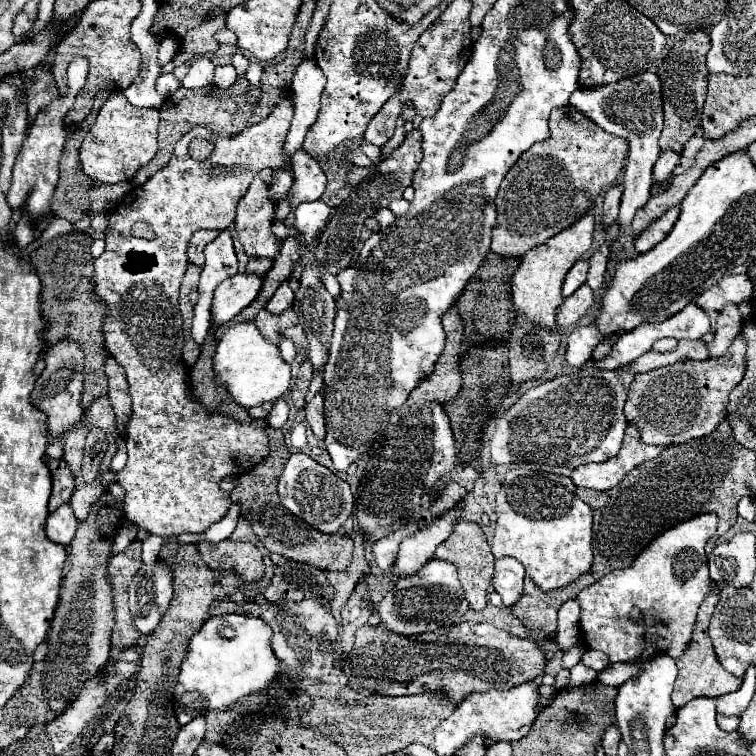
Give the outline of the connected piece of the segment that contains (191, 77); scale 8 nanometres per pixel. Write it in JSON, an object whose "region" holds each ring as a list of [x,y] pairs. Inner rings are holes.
{"region":[[[199,57],[193,61],[189,73],[185,75],[185,79],[181,81],[183,87],[187,89],[199,89],[213,83],[213,71],[215,71],[215,65],[205,59],[205,57]]]}

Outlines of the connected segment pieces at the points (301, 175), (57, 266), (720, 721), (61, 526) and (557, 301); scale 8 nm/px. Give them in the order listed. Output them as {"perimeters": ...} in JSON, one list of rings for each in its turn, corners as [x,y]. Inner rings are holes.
{"perimeters":[[[[303,149],[299,153],[295,153],[295,159],[293,159],[293,171],[295,171],[295,181],[293,181],[293,187],[289,191],[291,195],[291,211],[289,215],[283,219],[283,225],[287,227],[295,227],[295,205],[301,205],[305,201],[317,201],[321,199],[323,191],[325,191],[325,173],[323,169],[317,165],[317,161],[305,153]]],[[[71,231],[65,233],[61,237],[51,239],[45,245],[39,245],[33,253],[31,253],[31,263],[35,265],[35,269],[39,271],[39,277],[43,281],[43,317],[49,321],[49,329],[45,331],[45,341],[47,347],[59,343],[61,339],[73,339],[81,345],[81,349],[85,351],[85,391],[83,391],[83,409],[87,409],[91,405],[91,401],[99,395],[107,393],[107,375],[103,369],[103,361],[111,355],[105,349],[105,341],[103,341],[103,321],[107,317],[107,305],[101,303],[95,295],[93,295],[93,255],[89,251],[89,245],[93,243],[91,237],[85,237],[85,231]]],[[[717,713],[717,725],[719,725],[723,731],[735,731],[737,725],[739,725],[739,717]]],[[[61,505],[47,519],[47,537],[55,543],[67,545],[73,539],[75,529],[77,529],[77,519],[69,505]]],[[[591,207],[583,217],[579,217],[579,221],[575,221],[575,225],[569,225],[567,231],[557,233],[555,237],[547,239],[545,245],[537,245],[521,257],[521,265],[513,273],[513,305],[517,311],[523,311],[527,317],[535,319],[543,327],[549,329],[557,327],[555,311],[563,303],[561,297],[563,279],[567,271],[575,265],[575,261],[579,261],[579,257],[583,257],[589,251],[593,223],[595,223],[595,213]]]]}

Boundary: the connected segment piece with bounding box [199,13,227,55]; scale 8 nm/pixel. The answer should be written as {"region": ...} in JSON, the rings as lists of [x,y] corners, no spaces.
{"region":[[[221,13],[215,19],[199,25],[199,55],[205,55],[219,47],[219,43],[215,41],[215,33],[221,27],[225,27],[225,17],[227,17],[227,13]]]}

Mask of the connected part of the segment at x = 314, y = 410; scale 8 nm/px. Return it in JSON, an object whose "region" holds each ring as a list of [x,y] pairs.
{"region":[[[317,391],[315,397],[309,401],[309,405],[305,407],[307,413],[307,421],[315,433],[317,439],[325,437],[325,419],[323,419],[323,393]]]}

